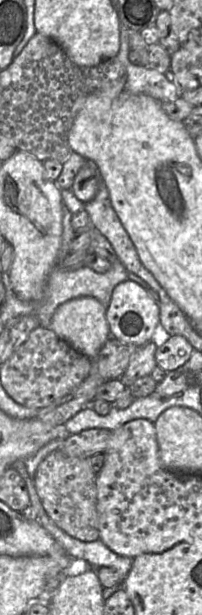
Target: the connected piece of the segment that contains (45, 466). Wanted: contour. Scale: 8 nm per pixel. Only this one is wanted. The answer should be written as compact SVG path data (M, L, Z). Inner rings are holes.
M57 449L39 464L33 479L36 492L49 518L58 528L82 542L100 539L96 478L97 473L92 471L88 458L70 457Z

